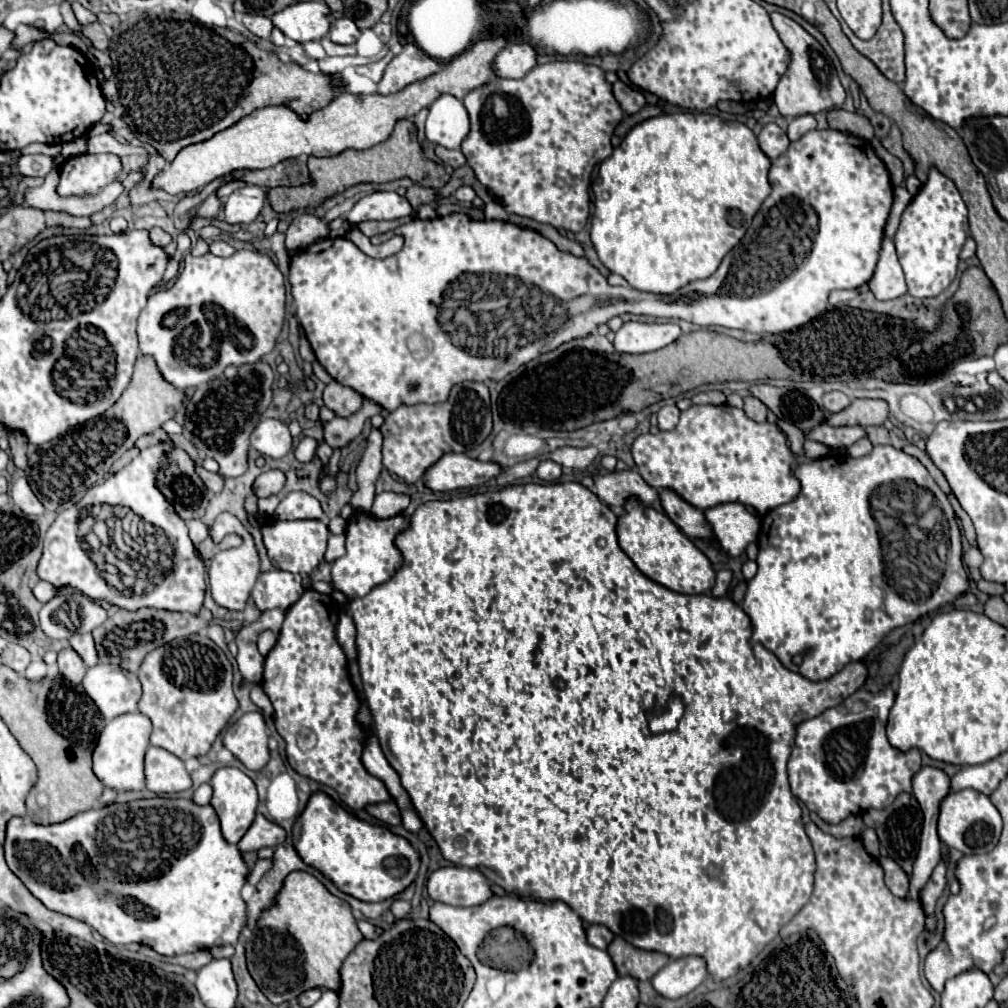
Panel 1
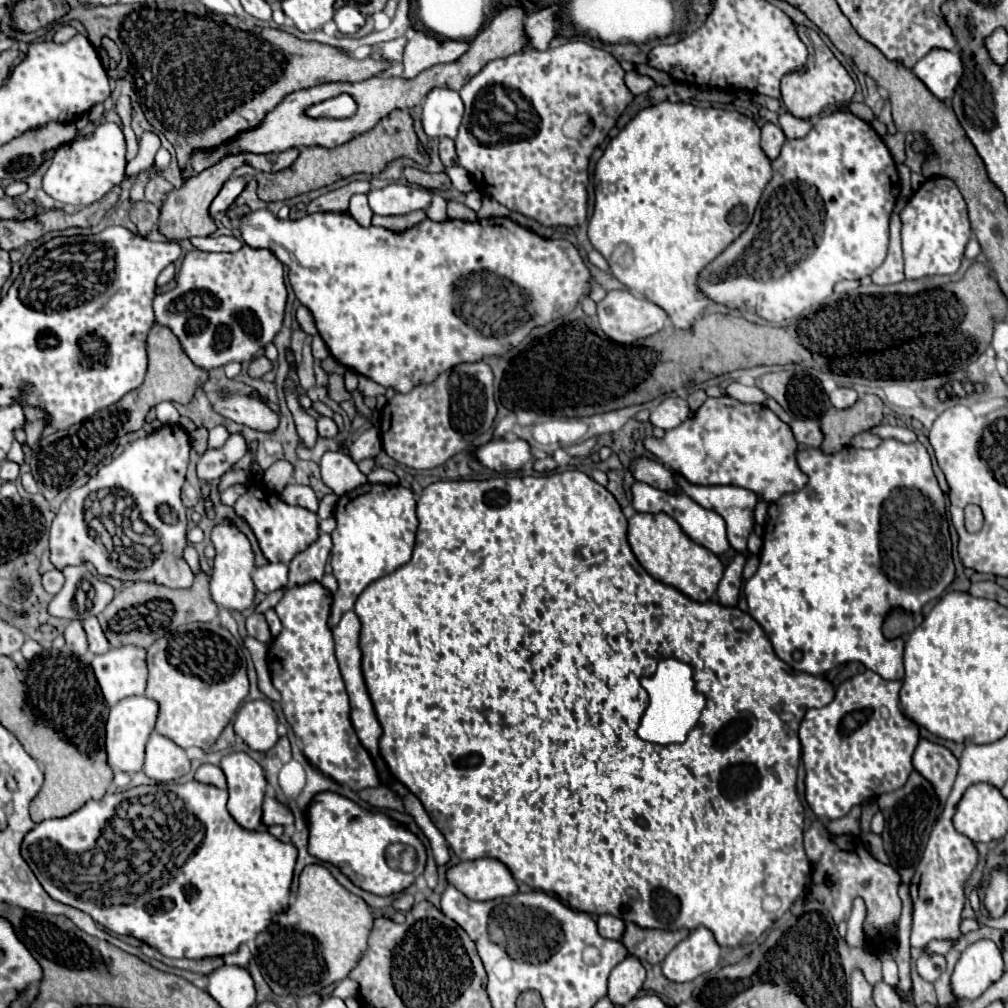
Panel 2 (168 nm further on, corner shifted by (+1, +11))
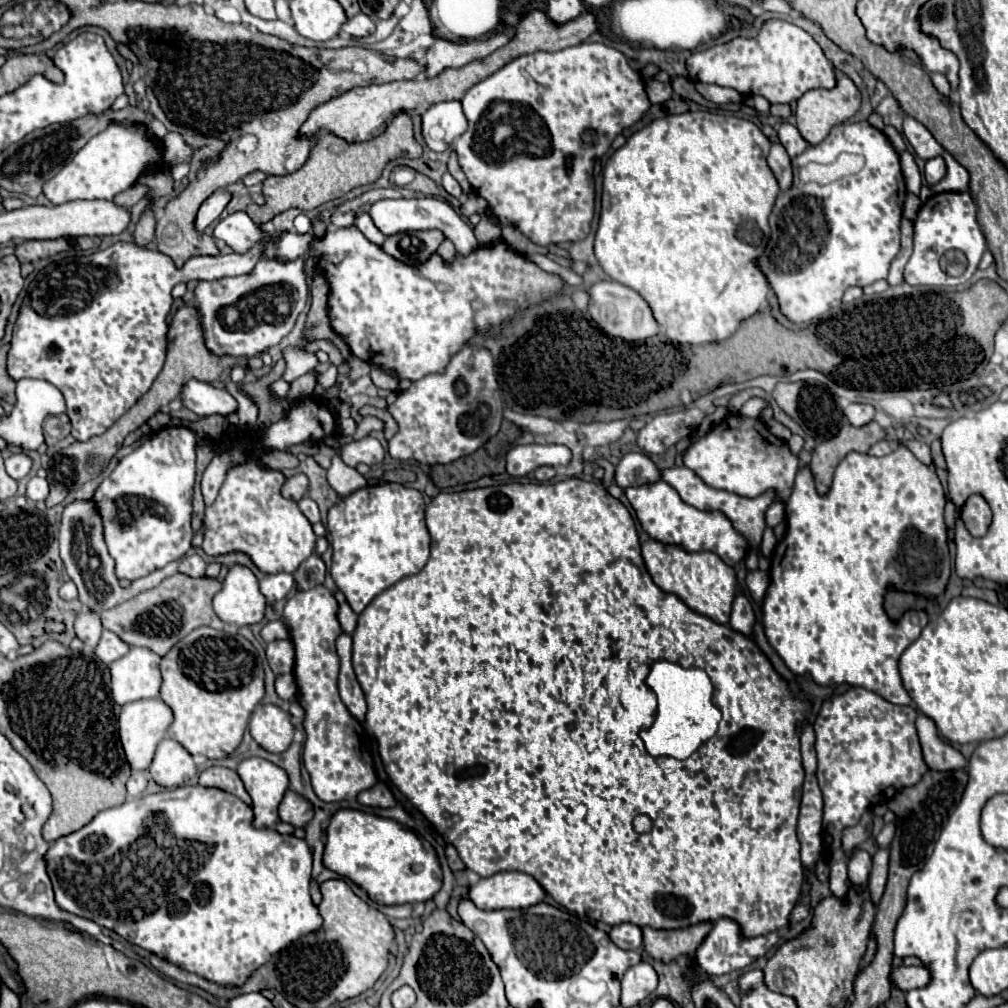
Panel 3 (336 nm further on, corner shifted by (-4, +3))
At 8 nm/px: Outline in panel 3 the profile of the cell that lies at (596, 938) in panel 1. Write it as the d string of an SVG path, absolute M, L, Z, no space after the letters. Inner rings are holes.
M617 924L611 928L609 938L623 950L639 950L641 948L641 928L635 924Z

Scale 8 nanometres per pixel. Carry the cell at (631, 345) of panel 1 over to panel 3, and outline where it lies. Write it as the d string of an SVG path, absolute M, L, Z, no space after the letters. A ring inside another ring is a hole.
M609 280L609 282L593 284L587 292L591 294L589 314L605 334L619 338L623 342L641 342L659 332L659 322L655 320L649 304L635 290Z

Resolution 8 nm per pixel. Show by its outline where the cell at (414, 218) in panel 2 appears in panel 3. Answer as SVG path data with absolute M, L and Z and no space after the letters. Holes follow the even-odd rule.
M415 230L415 232L399 232L393 236L387 236L383 242L383 250L391 254L393 258L405 262L405 264L417 264L429 258L443 242L441 230Z

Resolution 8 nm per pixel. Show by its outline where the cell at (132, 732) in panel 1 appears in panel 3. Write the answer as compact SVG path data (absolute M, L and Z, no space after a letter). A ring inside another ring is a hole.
M161 697L143 698L137 702L129 702L121 706L121 714L119 714L119 738L125 750L125 758L131 766L133 772L139 770L147 770L157 744L165 738L165 732L169 728L169 724L173 722L173 712L169 710L169 706L165 702L161 702Z

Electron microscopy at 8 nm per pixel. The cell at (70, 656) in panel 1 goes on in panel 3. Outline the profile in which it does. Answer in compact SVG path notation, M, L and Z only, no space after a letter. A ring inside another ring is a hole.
M85 610L85 612L81 612L77 616L77 620L75 620L75 634L85 646L95 648L99 638L101 638L101 632L103 632L103 626L101 626L99 614L93 614L93 612Z

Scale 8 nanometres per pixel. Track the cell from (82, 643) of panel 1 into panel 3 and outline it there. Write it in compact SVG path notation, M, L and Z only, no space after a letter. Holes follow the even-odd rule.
M103 630L103 636L95 648L95 654L101 662L105 664L111 664L115 662L117 658L125 656L129 652L129 646L125 642L121 642L121 638L117 638L117 634L109 632L109 630Z

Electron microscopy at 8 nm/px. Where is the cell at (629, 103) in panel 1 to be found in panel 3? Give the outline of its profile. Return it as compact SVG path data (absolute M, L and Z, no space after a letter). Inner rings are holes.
M651 80L645 84L645 92L647 92L647 98L651 104L661 104L665 100L669 100L673 96L673 90L669 84L663 84L663 82L657 82L657 80Z

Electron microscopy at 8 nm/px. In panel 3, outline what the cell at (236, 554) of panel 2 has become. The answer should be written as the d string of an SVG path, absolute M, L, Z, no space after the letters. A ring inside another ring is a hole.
M229 566L223 588L213 598L213 608L225 624L251 626L261 622L265 614L265 596L259 592L257 576L247 566Z

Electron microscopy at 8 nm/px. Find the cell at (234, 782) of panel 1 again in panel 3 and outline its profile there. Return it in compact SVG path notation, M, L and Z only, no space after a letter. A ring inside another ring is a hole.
M263 758L241 760L237 774L253 800L253 826L271 828L277 824L277 806L287 792L287 774Z

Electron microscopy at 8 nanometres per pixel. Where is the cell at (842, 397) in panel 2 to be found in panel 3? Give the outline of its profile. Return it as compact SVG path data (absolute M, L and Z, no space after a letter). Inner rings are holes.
M849 404L845 410L843 410L845 418L853 424L853 426L863 426L867 422L873 420L875 416L875 408L871 404Z

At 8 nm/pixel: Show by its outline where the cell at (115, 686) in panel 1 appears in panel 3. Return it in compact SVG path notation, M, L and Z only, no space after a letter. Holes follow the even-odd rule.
M133 646L123 658L109 664L113 700L123 706L141 698L157 698L161 686L159 656Z

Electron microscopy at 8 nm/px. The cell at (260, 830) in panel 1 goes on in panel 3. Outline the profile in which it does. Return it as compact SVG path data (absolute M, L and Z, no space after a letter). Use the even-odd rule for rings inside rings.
M287 790L279 804L279 820L295 828L303 828L313 818L313 806L303 796Z

